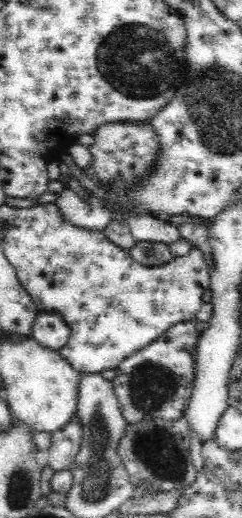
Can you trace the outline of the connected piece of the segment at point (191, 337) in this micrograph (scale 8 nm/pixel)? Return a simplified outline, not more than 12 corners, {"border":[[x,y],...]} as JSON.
{"border":[[196,321],[115,369],[128,424],[185,415]]}

